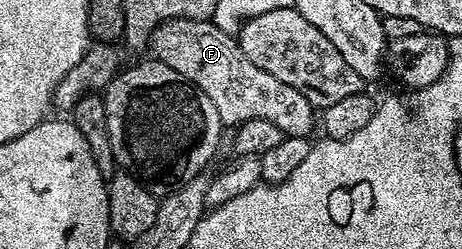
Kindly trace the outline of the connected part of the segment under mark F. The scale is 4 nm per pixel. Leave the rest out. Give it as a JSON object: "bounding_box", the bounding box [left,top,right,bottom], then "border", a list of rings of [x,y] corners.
{"bounding_box":[149,19,317,137],"border":[[[213,19],[166,20],[164,24],[156,26],[149,48],[150,51],[155,51],[152,52],[154,59],[169,66],[169,70],[177,70],[177,74],[181,74],[194,88],[203,92],[205,98],[209,98],[209,102],[213,102],[213,106],[217,106],[220,125],[238,126],[245,120],[265,118],[269,122],[273,122],[273,126],[281,129],[284,136],[310,137],[312,135],[311,127],[314,124],[316,127],[317,112],[312,108],[309,98],[305,98],[305,94],[301,94],[301,90],[287,86],[285,82],[277,82],[277,78],[273,78],[273,74],[265,74],[265,70],[253,66],[253,62],[249,62],[249,58],[245,58],[238,39],[232,33],[219,29]]]}

